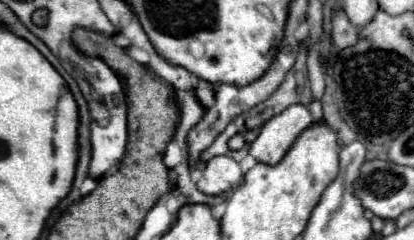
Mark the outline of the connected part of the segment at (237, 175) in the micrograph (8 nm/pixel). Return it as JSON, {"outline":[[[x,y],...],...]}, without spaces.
{"outline":[[[217,156],[207,162],[207,168],[203,172],[203,178],[197,182],[197,188],[203,194],[219,196],[219,194],[227,194],[235,190],[237,186],[241,186],[243,178],[245,174],[233,158]]]}

